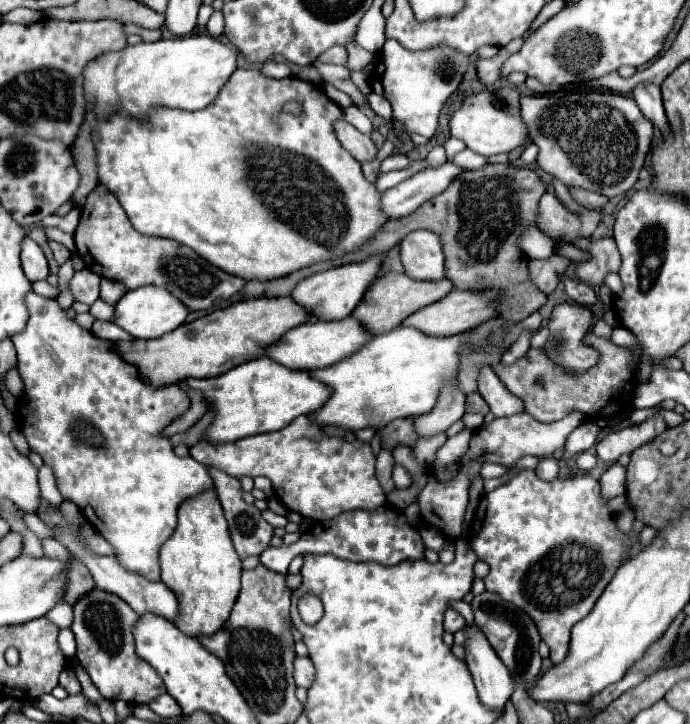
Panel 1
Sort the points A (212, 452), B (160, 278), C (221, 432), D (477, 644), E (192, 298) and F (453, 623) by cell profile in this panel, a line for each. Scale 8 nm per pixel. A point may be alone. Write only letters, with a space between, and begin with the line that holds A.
A
B E
C
D
F

